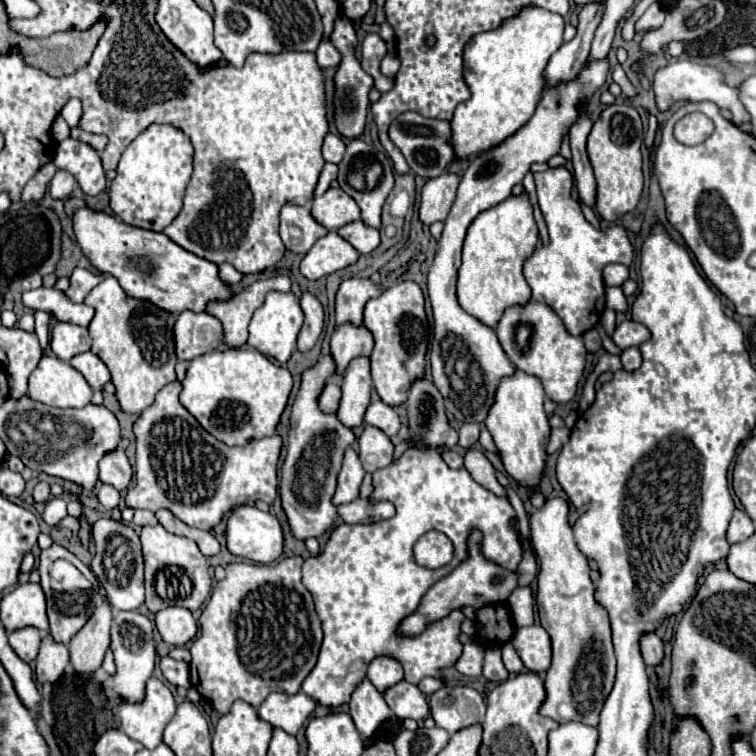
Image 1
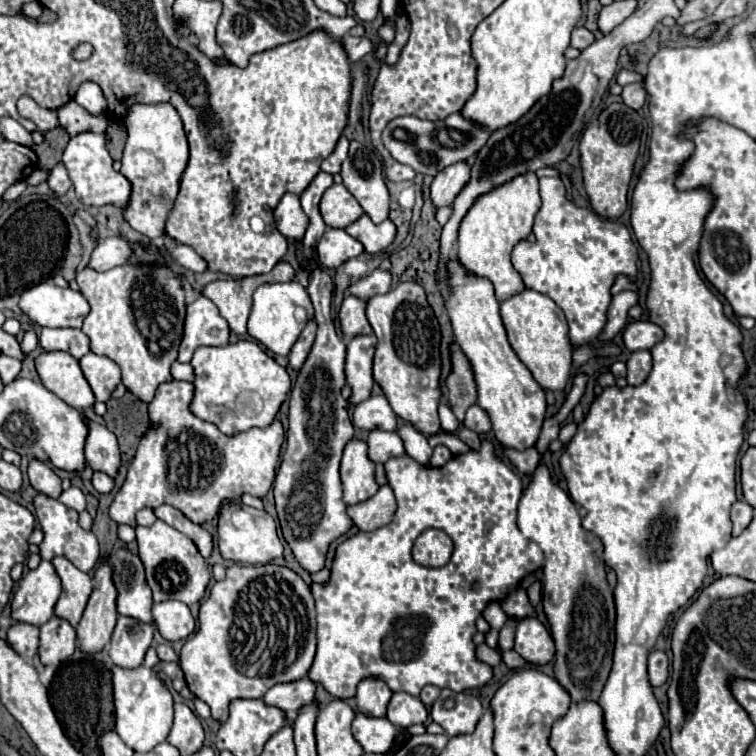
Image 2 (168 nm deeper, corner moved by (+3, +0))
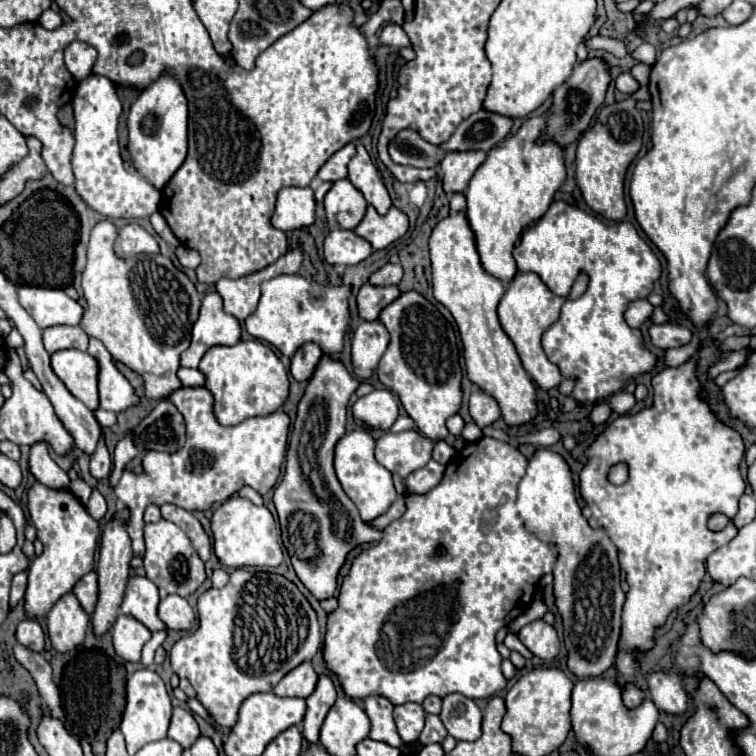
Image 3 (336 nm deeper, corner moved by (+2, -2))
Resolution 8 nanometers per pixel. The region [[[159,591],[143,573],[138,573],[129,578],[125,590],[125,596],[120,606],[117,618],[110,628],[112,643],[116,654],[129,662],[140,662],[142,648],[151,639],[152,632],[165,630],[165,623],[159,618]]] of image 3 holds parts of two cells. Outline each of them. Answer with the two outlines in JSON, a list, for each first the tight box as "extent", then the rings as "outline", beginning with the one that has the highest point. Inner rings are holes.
[{"extent":[120,573,165,631],"outline":[[[143,573],[129,578],[120,613],[133,616],[145,625],[149,631],[165,630],[165,623],[159,618],[159,591]]]},{"extent":[109,612,151,663],"outline":[[[119,612],[109,632],[116,654],[131,663],[139,663],[142,648],[151,639],[151,631],[137,618]]]}]

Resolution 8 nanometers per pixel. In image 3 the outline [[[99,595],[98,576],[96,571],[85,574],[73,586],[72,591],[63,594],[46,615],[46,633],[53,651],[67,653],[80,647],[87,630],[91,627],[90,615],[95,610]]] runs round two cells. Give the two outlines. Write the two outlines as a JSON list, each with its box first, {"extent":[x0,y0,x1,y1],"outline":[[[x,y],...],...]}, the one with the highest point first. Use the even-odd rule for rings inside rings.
[{"extent":[72,571,99,615],"outline":[[[91,571],[85,574],[83,578],[80,578],[75,586],[73,586],[72,591],[73,594],[77,596],[83,610],[87,611],[87,614],[92,615],[99,595],[98,576],[96,571]]]},{"extent":[45,591,90,653],"outline":[[[73,591],[63,594],[46,615],[45,631],[56,652],[67,653],[80,647],[90,627],[90,615]]]}]

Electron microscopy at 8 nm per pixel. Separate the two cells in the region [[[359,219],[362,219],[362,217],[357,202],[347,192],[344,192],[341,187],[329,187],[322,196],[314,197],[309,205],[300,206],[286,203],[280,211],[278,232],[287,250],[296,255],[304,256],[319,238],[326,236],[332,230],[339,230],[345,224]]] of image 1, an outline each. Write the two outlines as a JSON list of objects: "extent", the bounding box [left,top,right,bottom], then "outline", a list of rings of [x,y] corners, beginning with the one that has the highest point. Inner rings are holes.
[{"extent":[309,187,362,231],"outline":[[[329,187],[322,196],[314,197],[309,207],[313,219],[330,231],[362,219],[357,202],[341,187]]]},{"extent":[278,203,330,256],"outline":[[[286,203],[280,211],[278,232],[287,250],[304,256],[313,247],[313,244],[319,238],[326,236],[330,230],[313,219],[309,205]]]}]

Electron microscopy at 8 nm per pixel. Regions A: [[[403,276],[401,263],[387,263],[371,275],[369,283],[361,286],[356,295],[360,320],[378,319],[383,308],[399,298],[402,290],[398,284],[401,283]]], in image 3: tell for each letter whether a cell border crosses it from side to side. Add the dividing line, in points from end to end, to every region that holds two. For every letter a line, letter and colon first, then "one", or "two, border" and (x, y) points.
A: two, border (369, 283), (374, 285), (397, 285)

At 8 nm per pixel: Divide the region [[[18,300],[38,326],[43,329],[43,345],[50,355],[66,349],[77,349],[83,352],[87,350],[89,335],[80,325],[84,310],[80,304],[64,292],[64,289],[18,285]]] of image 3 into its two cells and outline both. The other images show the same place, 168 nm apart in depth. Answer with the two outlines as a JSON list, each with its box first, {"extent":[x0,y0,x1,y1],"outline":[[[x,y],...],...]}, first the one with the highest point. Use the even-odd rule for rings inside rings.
[{"extent":[18,285,83,329],"outline":[[[18,285],[18,300],[42,329],[77,326],[82,320],[83,308],[61,288]]]},{"extent":[42,325,89,355],"outline":[[[82,325],[50,326],[43,329],[42,341],[45,350],[50,355],[66,349],[77,349],[85,352],[88,348],[89,335],[84,332]]]}]

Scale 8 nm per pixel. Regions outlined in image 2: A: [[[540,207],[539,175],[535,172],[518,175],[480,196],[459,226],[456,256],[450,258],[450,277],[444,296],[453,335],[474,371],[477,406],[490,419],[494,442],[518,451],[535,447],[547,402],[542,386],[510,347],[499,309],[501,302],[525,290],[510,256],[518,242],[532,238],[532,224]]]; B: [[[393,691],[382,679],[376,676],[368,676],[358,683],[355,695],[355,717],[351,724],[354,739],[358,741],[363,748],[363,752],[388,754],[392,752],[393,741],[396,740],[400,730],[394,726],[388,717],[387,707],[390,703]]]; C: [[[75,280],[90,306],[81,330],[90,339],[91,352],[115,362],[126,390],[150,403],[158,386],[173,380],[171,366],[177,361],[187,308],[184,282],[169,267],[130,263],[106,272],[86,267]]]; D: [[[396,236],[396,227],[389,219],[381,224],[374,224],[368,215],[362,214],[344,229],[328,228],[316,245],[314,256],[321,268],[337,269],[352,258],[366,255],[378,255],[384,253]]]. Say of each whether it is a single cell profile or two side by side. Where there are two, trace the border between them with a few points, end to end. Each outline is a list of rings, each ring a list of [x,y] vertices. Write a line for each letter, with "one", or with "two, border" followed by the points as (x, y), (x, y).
A: two, border (456, 256), (470, 273), (484, 277), (492, 285), (495, 299), (499, 303)
B: two, border (355, 709), (359, 708), (370, 715), (385, 715)
C: one
D: two, border (343, 229), (362, 246), (365, 253)

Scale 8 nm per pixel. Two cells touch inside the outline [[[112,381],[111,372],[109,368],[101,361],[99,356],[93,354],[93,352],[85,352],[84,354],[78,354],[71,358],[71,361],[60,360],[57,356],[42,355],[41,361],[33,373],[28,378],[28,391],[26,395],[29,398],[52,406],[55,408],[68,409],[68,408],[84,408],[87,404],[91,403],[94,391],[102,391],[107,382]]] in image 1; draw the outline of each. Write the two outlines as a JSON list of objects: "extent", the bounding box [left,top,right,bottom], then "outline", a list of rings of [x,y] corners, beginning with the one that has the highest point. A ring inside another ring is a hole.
[{"extent":[69,351,112,391],"outline":[[[88,351],[74,356],[69,364],[81,372],[92,391],[102,391],[105,384],[112,381],[109,368],[93,352]]]},{"extent":[26,354,93,409],"outline":[[[44,354],[28,378],[26,395],[47,406],[79,409],[91,403],[93,393],[87,380],[69,361]]]}]

